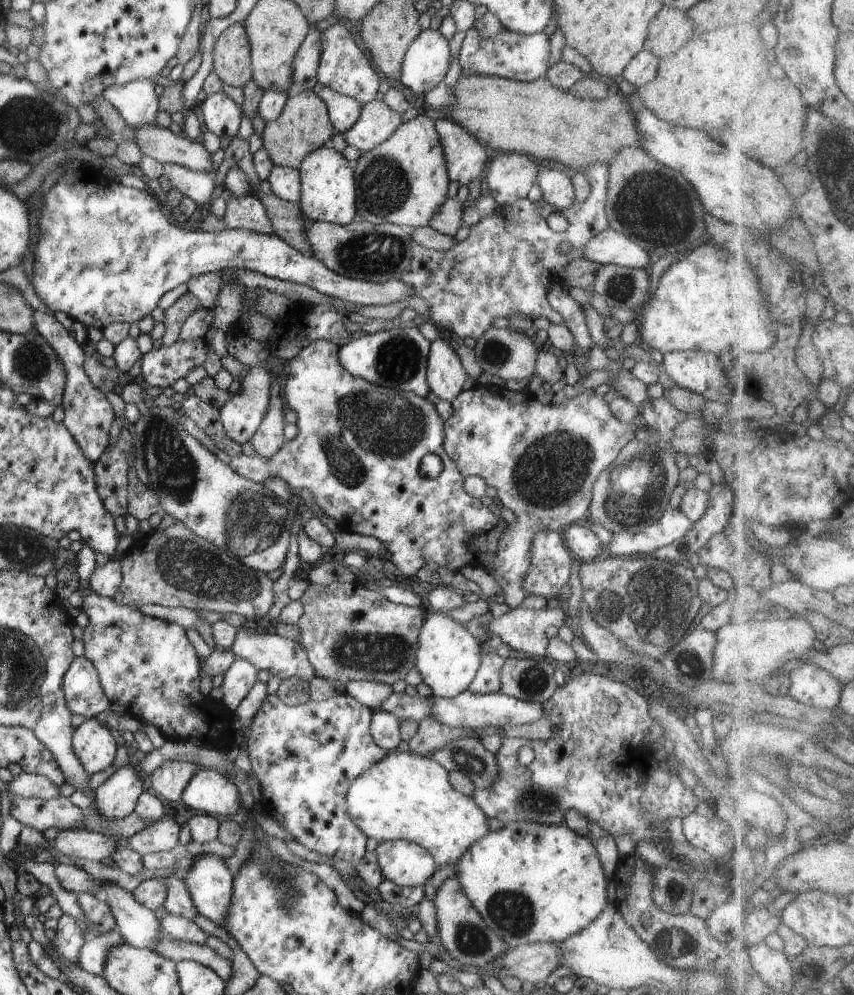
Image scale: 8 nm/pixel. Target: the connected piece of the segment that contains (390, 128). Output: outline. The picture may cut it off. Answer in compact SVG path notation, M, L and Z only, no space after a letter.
M374 99L364 103L361 117L343 132L344 140L363 153L368 152L394 134L394 130L402 124L400 116L384 101Z

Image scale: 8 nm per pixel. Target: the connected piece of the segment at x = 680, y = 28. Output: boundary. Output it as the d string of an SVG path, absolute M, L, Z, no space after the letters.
M664 6L650 22L644 49L661 59L680 50L694 34L692 20L685 10Z

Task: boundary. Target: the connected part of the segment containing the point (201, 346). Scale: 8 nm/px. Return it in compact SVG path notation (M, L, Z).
M205 338L178 340L168 346L156 345L140 358L141 375L152 391L171 387L174 382L186 378L206 360L208 344Z

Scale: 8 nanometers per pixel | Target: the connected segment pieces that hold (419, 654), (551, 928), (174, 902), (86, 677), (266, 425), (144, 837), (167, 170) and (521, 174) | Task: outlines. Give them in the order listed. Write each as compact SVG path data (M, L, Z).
M429 611L425 615L426 620L420 629L418 636L418 646L416 648L416 656L414 658L414 667L417 668L418 672L422 677L422 682L430 687L432 695L436 697L444 697L447 699L458 696L461 692L466 691L470 683L474 680L476 673L480 666L480 648L481 642L476 640L475 636L470 634L465 623L456 622L448 616L444 616L442 613L437 611Z
M510 822L462 854L456 878L486 926L511 947L564 942L590 926L608 905L608 878L596 847L566 824Z
M182 875L166 876L162 880L168 886L167 897L163 907L172 916L180 916L180 918L186 918L186 920L194 922L194 918L200 914L192 902L192 897L190 892L188 892L188 888L186 888L186 884L184 884L184 880L182 880Z
M75 657L64 673L62 690L72 714L95 718L112 704L104 694L98 671L86 657Z
M274 378L270 386L270 408L268 408L260 428L256 430L256 434L249 439L251 446L262 458L269 459L274 456L274 453L280 450L286 441L283 433L286 423L285 413L282 412L284 404L282 404L280 392L282 390L278 388L278 382Z
M166 816L128 837L128 846L141 857L150 853L174 850L179 845L180 828L176 821Z
M164 163L163 165L162 176L168 178L172 189L176 189L180 194L194 200L200 209L208 205L214 188L216 188L213 172L190 170L174 163Z
M495 152L485 169L486 184L497 205L510 206L518 199L527 198L530 189L537 184L538 168L525 153Z

